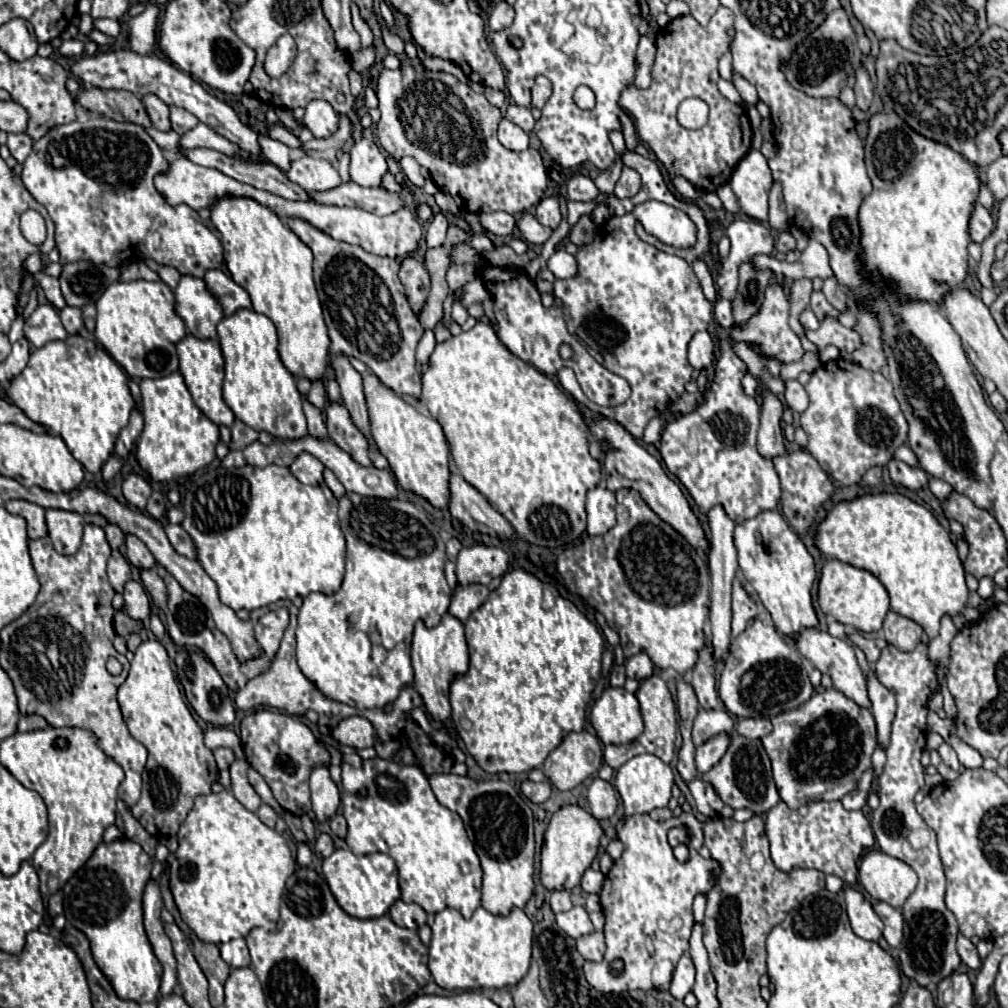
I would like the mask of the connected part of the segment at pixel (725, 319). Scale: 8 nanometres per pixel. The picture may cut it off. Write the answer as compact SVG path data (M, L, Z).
M717 299L715 301L715 321L723 327L731 327L733 325L733 313L731 313L731 303L727 299Z

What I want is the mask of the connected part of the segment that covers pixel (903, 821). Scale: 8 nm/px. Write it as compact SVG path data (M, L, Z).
M919 643L913 651L905 653L887 645L881 649L881 657L875 663L875 675L883 687L887 687L897 699L897 717L893 721L891 743L887 747L887 763L879 777L881 805L873 811L871 827L881 851L891 857L905 861L919 877L915 893L903 905L905 935L899 947L901 971L915 979L919 985L929 987L937 985L941 979L951 975L961 959L955 949L957 939L957 921L955 915L945 905L945 873L937 851L935 833L915 811L915 793L925 785L921 753L925 749L927 735L927 701L937 691L935 669L927 657L927 643Z

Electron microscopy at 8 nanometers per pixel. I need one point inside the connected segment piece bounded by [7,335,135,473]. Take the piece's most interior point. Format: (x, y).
(74, 387)

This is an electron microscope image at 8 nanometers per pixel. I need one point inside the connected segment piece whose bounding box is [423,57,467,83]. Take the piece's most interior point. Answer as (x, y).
(432, 63)

